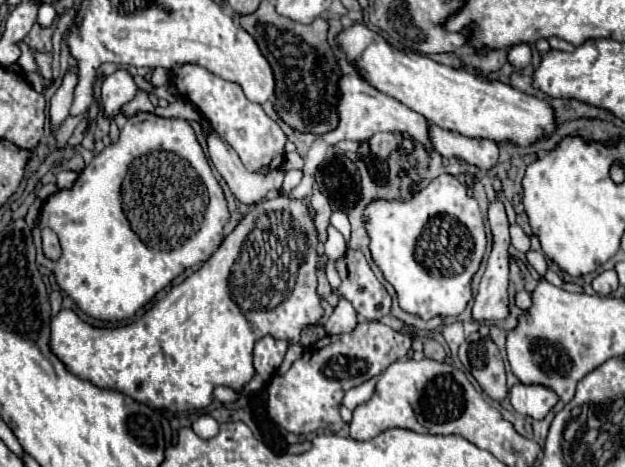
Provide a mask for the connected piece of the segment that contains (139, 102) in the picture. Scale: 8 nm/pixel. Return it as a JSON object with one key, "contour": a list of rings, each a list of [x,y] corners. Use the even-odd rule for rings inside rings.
{"contour":[[[139,90],[137,96],[135,96],[127,106],[123,106],[123,112],[129,114],[129,116],[133,116],[133,114],[137,114],[137,112],[153,112],[153,104],[151,104],[151,100],[149,100],[149,92]]]}

